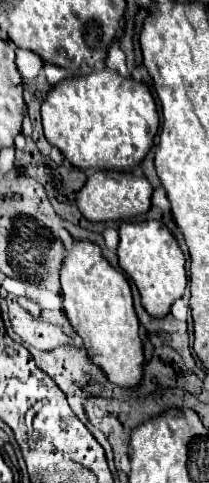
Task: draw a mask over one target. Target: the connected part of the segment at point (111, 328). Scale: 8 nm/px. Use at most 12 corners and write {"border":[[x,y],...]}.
{"border":[[96,243],[64,253],[64,313],[120,387],[144,351],[128,279]]}

